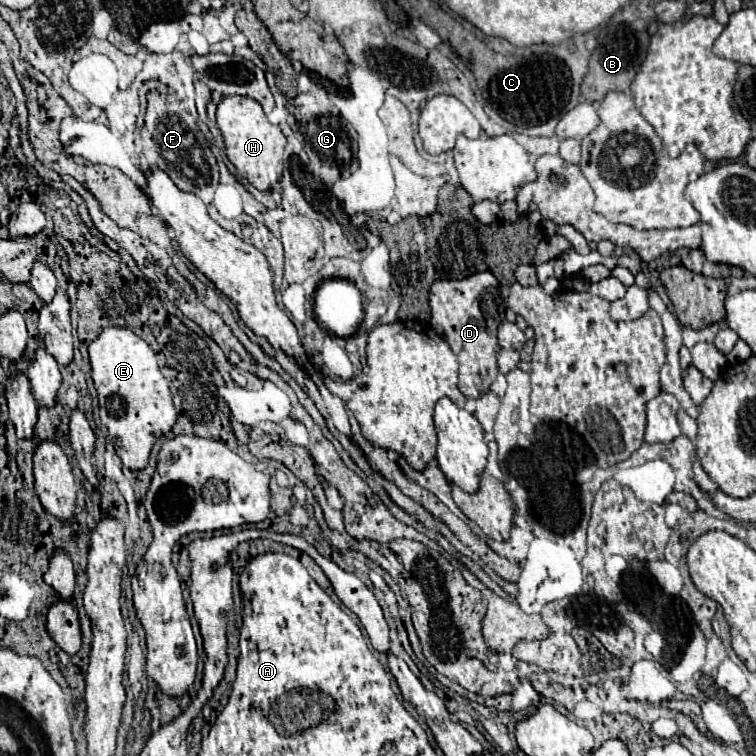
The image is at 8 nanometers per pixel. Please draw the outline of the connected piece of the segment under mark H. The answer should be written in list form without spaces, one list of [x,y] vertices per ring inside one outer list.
[[[240,96],[222,98],[216,110],[216,120],[226,144],[228,160],[236,166],[236,170],[242,176],[246,176],[246,180],[254,188],[258,188],[260,192],[272,190],[272,186],[282,178],[282,170],[284,170],[282,154],[284,154],[286,138],[280,132],[280,128],[268,122],[262,106],[256,100],[240,98]]]

